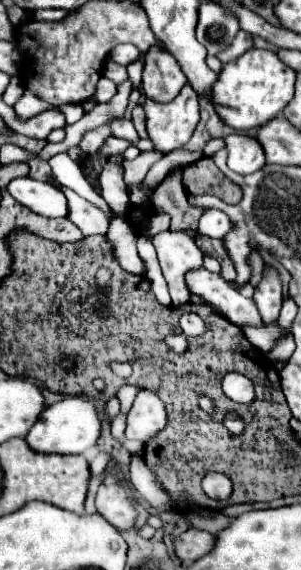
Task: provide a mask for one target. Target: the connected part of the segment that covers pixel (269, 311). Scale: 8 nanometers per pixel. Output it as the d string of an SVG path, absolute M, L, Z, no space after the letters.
M266 267L260 283L254 289L254 303L266 323L274 323L282 309L282 279L274 267Z

